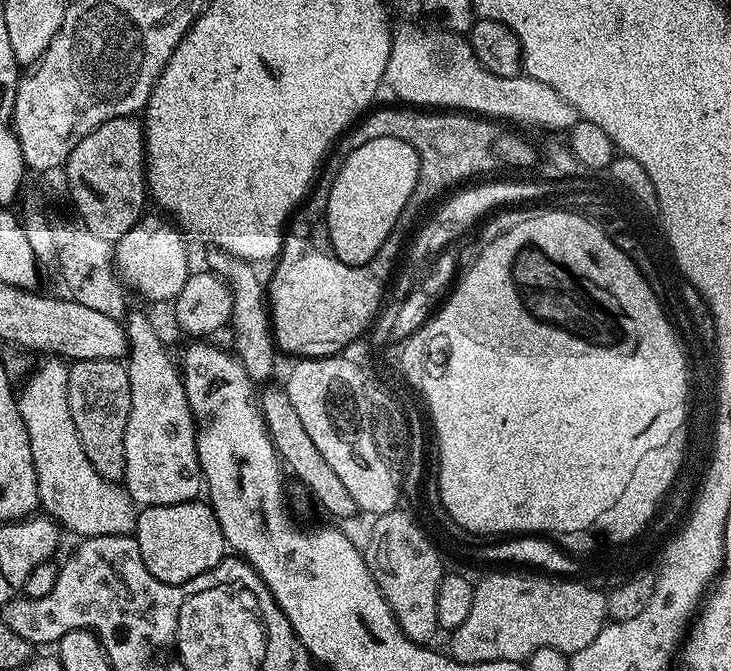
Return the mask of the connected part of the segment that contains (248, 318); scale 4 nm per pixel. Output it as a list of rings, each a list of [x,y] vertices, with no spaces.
[[[209,247],[206,251],[205,267],[225,277],[228,288],[232,291],[232,319],[230,333],[236,339],[234,355],[246,370],[246,374],[253,382],[268,380],[276,368],[277,349],[274,347],[273,337],[270,335],[269,309],[266,307],[266,288],[260,285],[260,276],[256,273],[257,265],[247,260],[240,260],[236,256],[221,248]]]

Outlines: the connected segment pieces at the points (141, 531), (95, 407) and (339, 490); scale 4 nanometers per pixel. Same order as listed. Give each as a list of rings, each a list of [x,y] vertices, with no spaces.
[[[200,498],[170,506],[141,507],[134,535],[146,570],[167,584],[190,582],[198,574],[218,566],[226,556],[222,526],[218,526],[212,505]]]
[[[106,358],[73,360],[68,364],[68,389],[66,402],[70,406],[70,418],[74,418],[74,430],[78,430],[78,442],[82,442],[82,454],[102,474],[113,482],[124,479],[126,470],[126,422],[130,414],[130,374],[127,363]]]
[[[283,387],[268,388],[264,393],[259,393],[258,403],[260,413],[264,415],[264,422],[268,425],[272,444],[276,447],[276,455],[280,457],[283,467],[289,473],[292,471],[312,491],[321,506],[330,515],[337,516],[337,521],[341,522],[357,515],[358,509],[354,498],[350,498],[350,490],[342,486],[338,474],[334,474],[333,468],[322,458],[318,446],[314,446],[310,434],[306,434],[306,426],[302,426],[302,418],[298,418],[298,413],[294,411],[294,405],[290,403],[287,391]]]

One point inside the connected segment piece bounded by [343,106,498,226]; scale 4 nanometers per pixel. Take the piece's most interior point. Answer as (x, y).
(451, 147)

